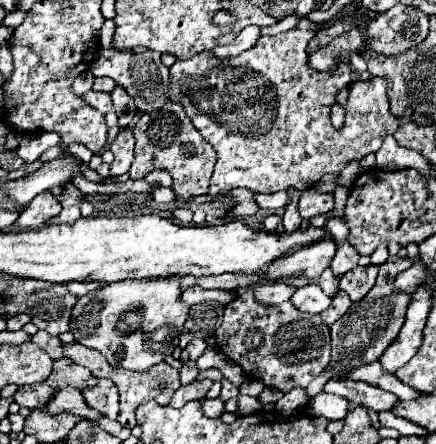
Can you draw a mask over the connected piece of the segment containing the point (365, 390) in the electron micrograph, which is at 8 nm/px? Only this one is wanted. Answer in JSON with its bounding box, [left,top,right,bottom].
[325,379,399,411]

